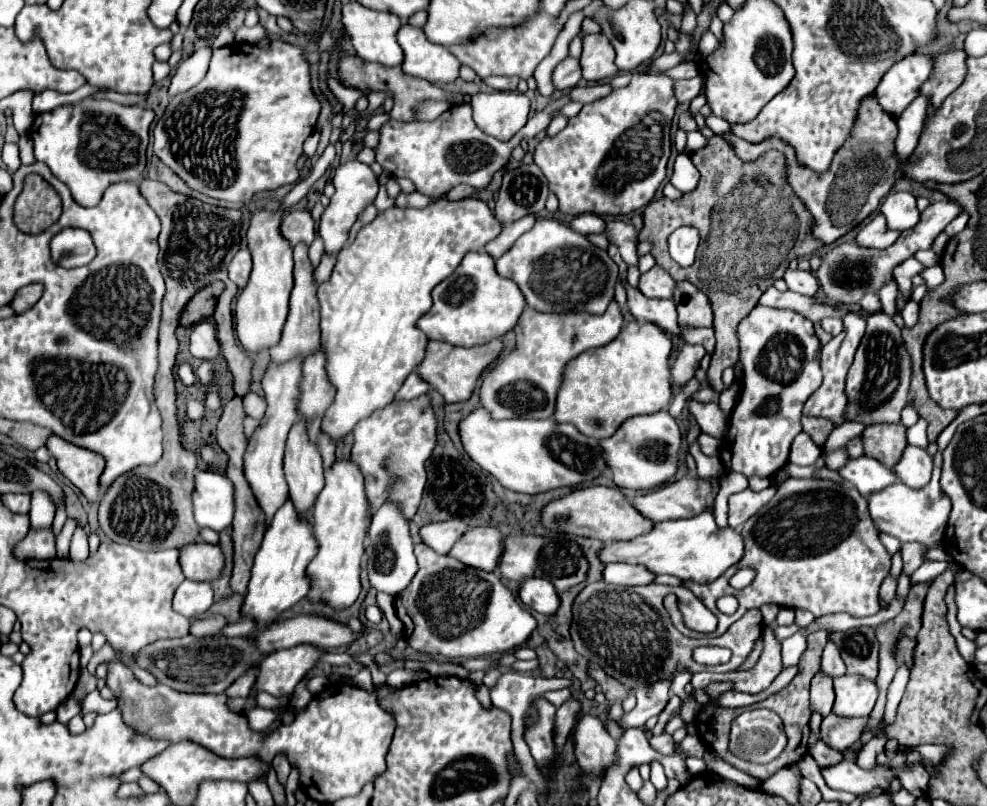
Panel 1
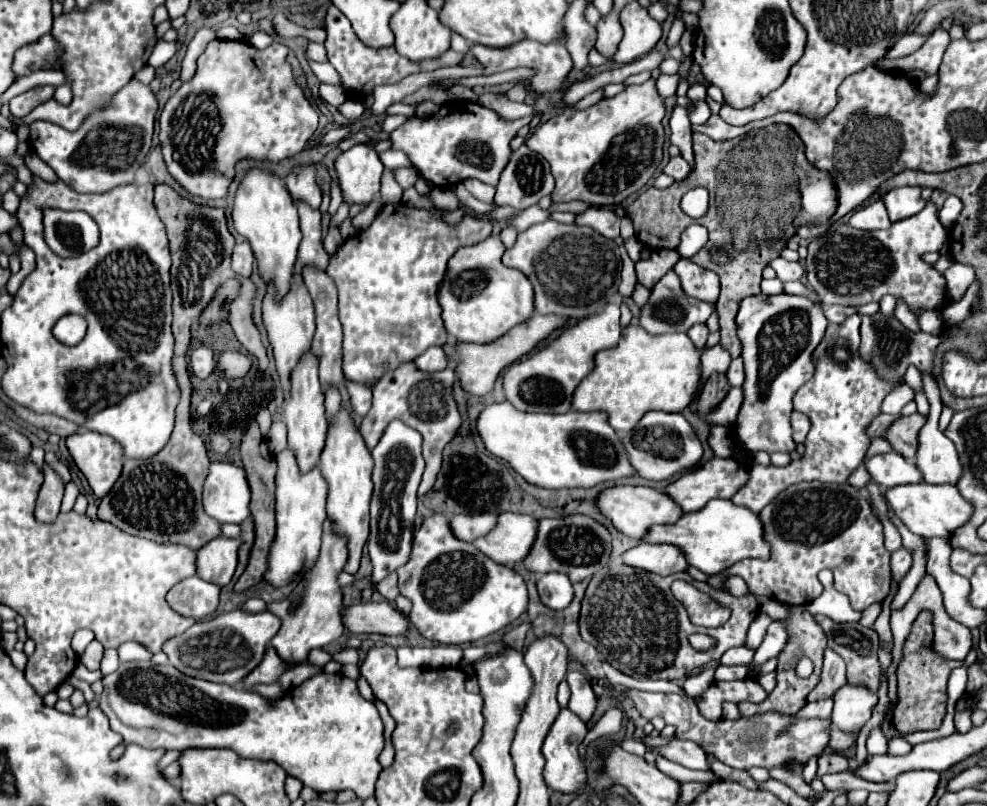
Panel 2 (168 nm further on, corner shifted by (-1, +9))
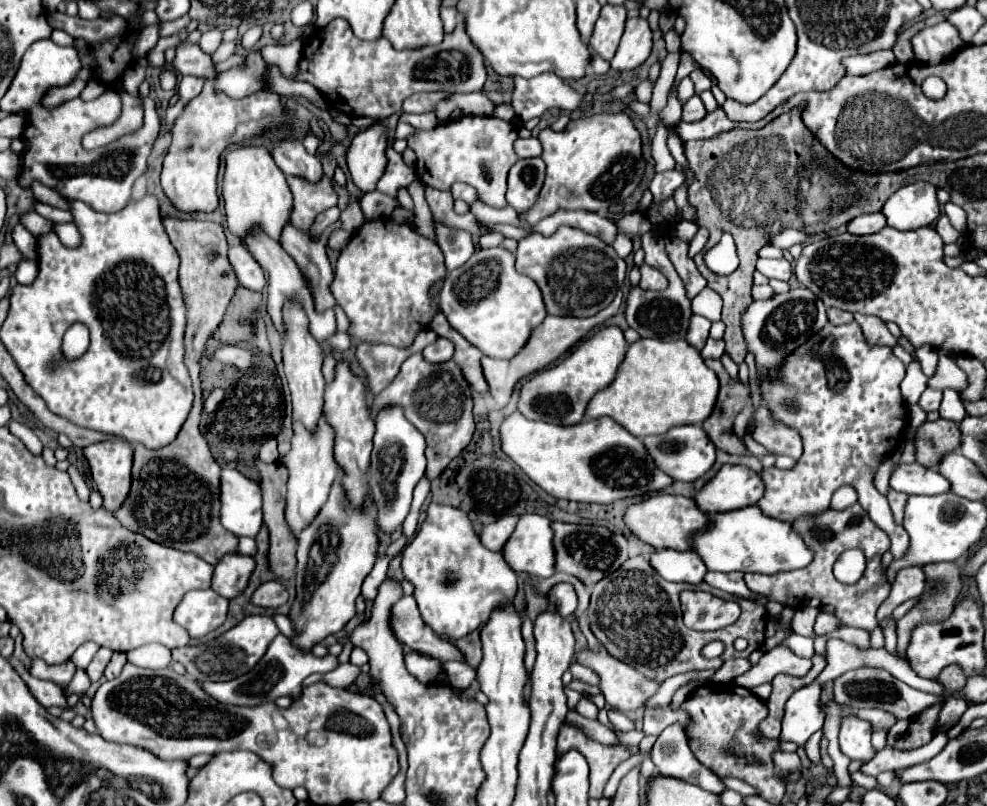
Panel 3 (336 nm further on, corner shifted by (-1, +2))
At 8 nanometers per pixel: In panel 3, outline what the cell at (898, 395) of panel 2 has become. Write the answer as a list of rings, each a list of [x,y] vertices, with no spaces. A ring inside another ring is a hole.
[[[939,349],[939,365],[937,365],[937,371],[933,377],[929,377],[927,381],[927,387],[931,389],[965,389],[967,387],[967,377],[965,373],[955,365],[955,355],[945,351],[945,349]]]

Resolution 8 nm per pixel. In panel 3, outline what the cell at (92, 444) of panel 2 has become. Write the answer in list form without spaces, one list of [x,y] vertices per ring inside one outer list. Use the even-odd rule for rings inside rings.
[[[109,439],[85,447],[83,457],[89,463],[95,489],[103,497],[103,507],[107,511],[119,509],[131,485],[131,445],[121,439]]]

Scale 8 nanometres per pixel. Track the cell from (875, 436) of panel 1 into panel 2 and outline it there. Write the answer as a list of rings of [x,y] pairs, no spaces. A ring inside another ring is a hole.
[[[911,414],[911,416],[901,416],[885,434],[885,438],[891,442],[891,446],[895,448],[895,452],[899,452],[901,456],[913,460],[917,454],[917,446],[919,446],[919,430],[923,428],[923,424],[927,422],[927,416],[923,414]]]

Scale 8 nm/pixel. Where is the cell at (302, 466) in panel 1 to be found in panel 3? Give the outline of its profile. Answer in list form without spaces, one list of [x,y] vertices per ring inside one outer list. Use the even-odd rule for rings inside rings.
[[[289,301],[283,309],[287,333],[285,333],[285,345],[283,345],[283,363],[285,363],[285,375],[291,389],[291,401],[293,401],[293,423],[303,423],[307,431],[315,431],[317,423],[323,415],[323,391],[325,381],[321,375],[323,365],[323,347],[309,335],[307,331],[307,315],[303,313],[301,305]]]

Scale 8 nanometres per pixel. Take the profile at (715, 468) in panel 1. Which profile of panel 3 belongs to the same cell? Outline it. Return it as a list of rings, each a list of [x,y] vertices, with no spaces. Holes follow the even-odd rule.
[[[709,337],[707,343],[705,343],[705,347],[701,349],[701,357],[703,357],[703,359],[709,359],[709,357],[713,357],[713,359],[721,359],[723,353],[725,353],[725,341],[723,341],[723,339],[715,341],[715,339]]]

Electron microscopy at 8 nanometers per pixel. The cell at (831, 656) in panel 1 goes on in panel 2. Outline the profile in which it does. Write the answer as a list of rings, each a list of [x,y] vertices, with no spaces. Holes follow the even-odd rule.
[[[825,650],[825,662],[821,672],[821,682],[807,694],[807,702],[817,702],[831,698],[841,686],[845,686],[845,662],[833,654],[833,650]]]

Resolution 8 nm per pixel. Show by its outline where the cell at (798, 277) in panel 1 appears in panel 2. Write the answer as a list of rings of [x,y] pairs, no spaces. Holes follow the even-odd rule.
[[[773,258],[769,266],[777,272],[777,278],[787,282],[787,280],[799,280],[805,274],[805,268],[799,262],[789,262],[783,258]]]

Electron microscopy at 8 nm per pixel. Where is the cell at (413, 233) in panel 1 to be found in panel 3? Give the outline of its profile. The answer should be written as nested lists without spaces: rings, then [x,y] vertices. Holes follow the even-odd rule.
[[[391,219],[365,221],[359,231],[351,237],[349,245],[341,251],[335,279],[331,285],[331,293],[337,299],[339,307],[345,311],[349,319],[349,335],[353,347],[359,343],[375,343],[375,345],[395,345],[395,347],[411,347],[415,337],[427,329],[437,315],[437,301],[431,297],[431,287],[447,275],[445,261],[441,249],[435,241],[415,233],[415,229],[407,223],[395,223]]]

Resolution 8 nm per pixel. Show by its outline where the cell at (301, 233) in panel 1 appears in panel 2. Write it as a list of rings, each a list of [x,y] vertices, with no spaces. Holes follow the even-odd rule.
[[[303,164],[303,166],[295,166],[287,178],[287,190],[291,192],[293,198],[299,198],[303,202],[309,202],[309,206],[319,208],[321,204],[321,190],[317,186],[317,166],[315,164]]]

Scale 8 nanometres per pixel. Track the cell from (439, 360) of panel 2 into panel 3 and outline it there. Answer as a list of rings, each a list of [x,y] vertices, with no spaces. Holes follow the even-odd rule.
[[[439,337],[433,345],[427,345],[423,349],[423,357],[425,361],[431,361],[431,363],[445,363],[453,357],[453,345],[449,339]]]

